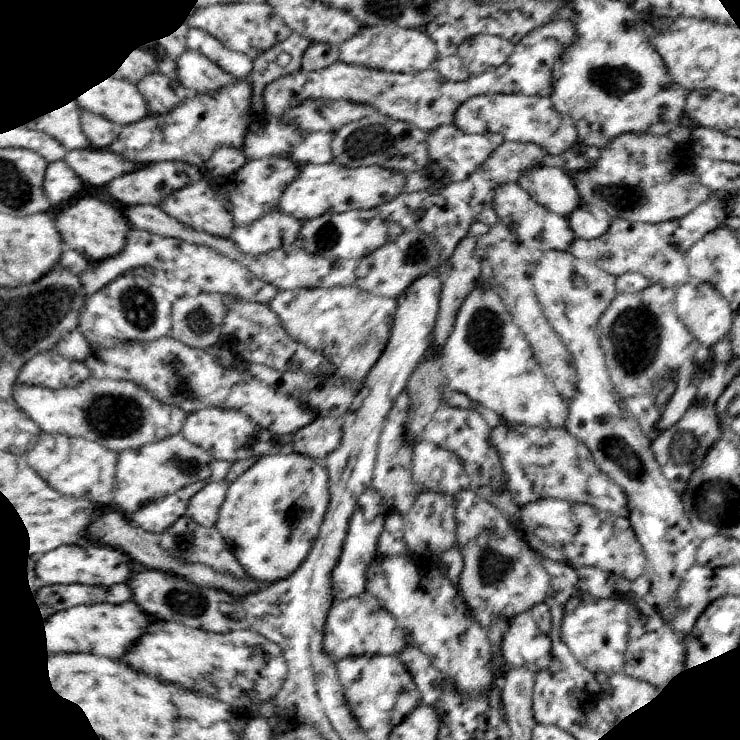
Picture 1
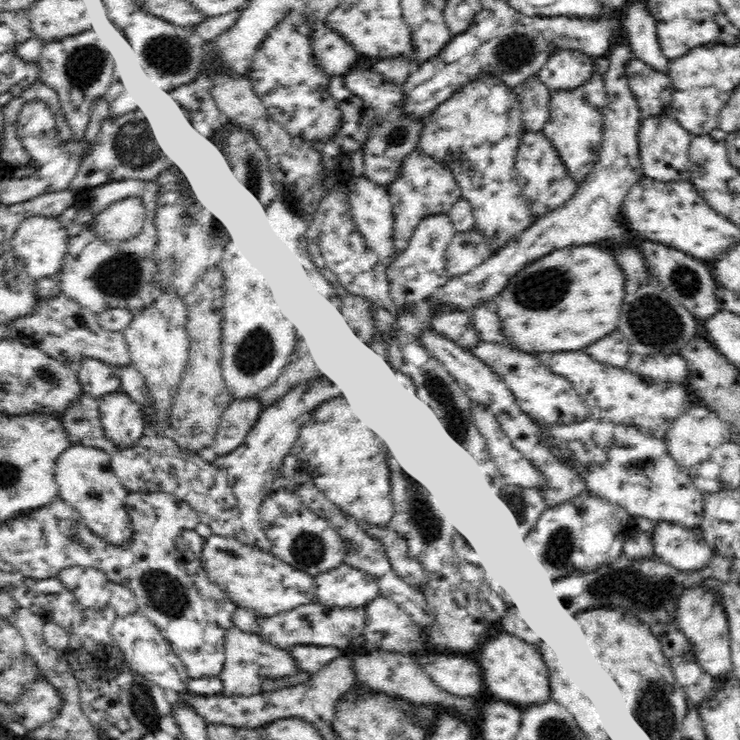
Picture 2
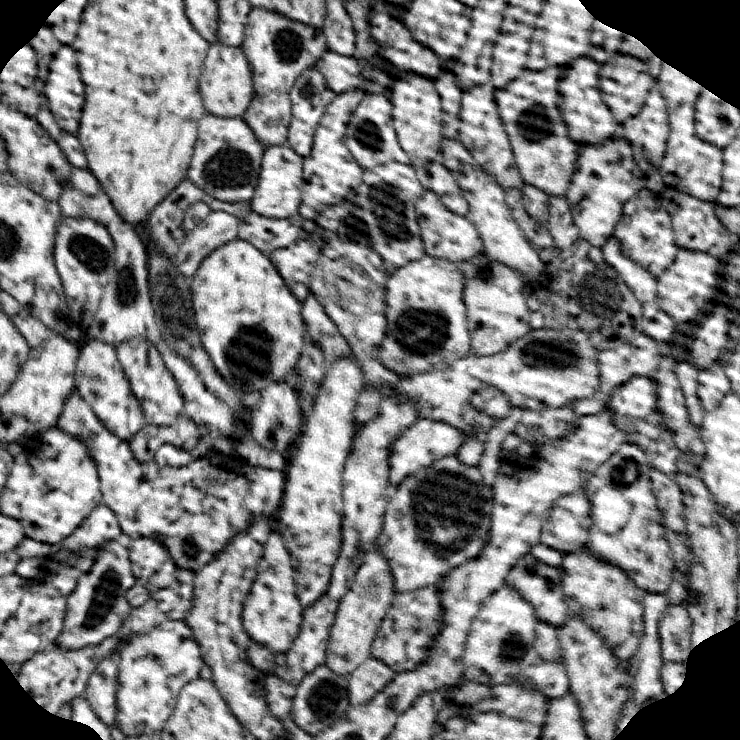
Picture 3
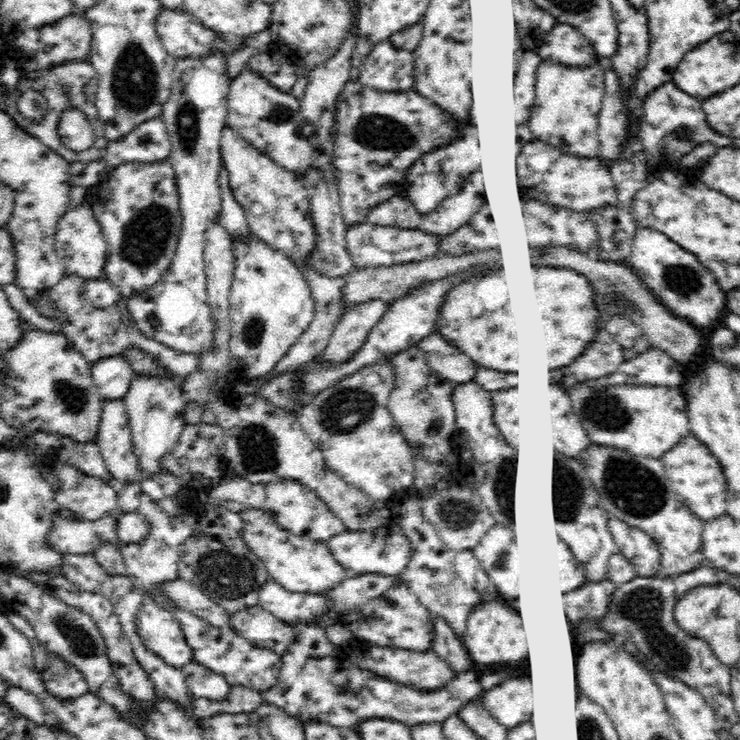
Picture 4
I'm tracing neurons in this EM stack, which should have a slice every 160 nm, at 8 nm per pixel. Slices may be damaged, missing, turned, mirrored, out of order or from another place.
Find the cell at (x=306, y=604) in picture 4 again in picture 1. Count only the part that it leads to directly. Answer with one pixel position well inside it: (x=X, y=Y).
(x=313, y=150)

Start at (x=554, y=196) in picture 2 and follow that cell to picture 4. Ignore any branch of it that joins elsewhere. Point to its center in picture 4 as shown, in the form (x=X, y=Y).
(x=574, y=183)

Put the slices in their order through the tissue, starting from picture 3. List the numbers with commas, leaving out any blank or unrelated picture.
3, 4, 1, 2

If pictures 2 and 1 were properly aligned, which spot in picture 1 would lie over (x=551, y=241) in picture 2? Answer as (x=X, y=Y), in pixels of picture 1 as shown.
(x=313, y=573)

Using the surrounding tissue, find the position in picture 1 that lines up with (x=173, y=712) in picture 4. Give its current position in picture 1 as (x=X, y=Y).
(x=325, y=7)

